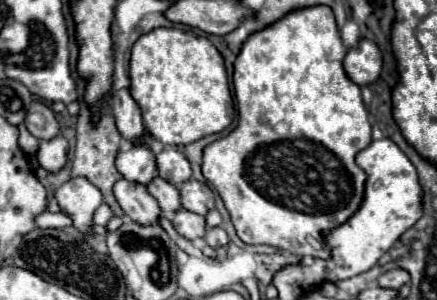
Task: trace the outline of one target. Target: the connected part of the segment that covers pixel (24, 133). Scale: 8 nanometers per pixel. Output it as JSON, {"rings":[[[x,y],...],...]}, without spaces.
{"rings":[[[18,124],[18,130],[20,130],[20,138],[18,138],[18,146],[22,146],[22,152],[26,154],[36,154],[38,150],[38,138],[34,138],[24,124]]]}

